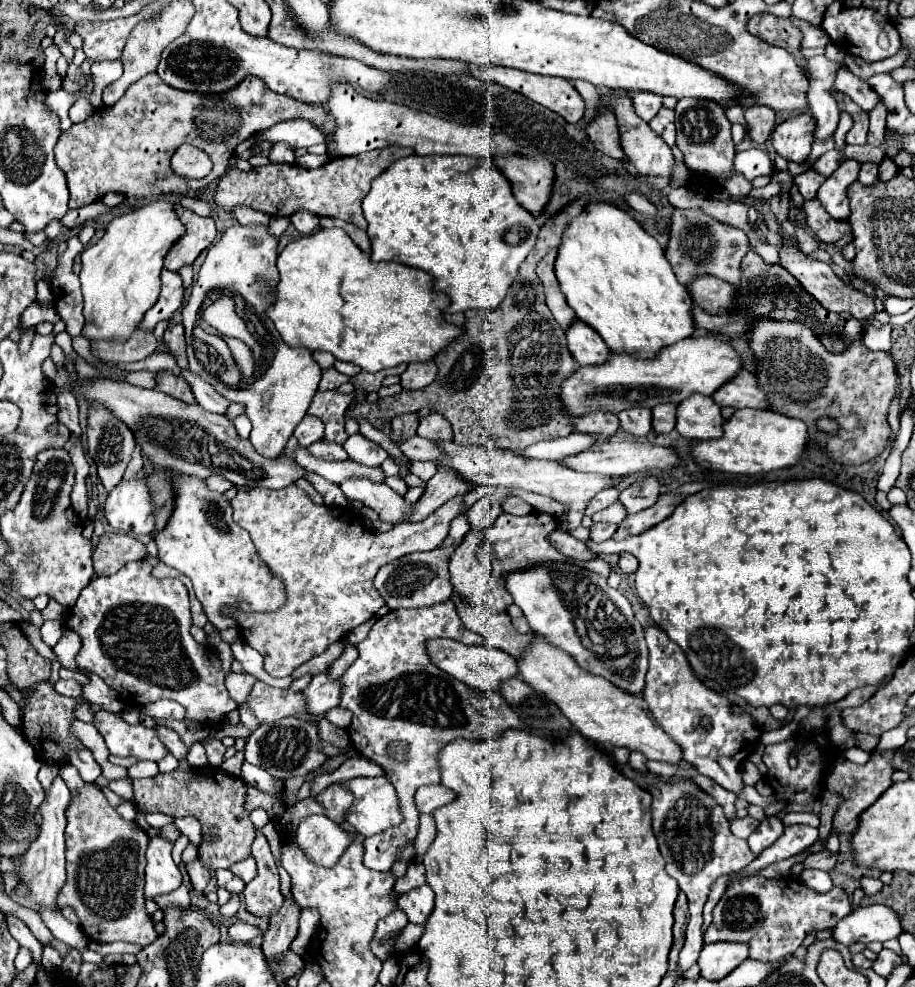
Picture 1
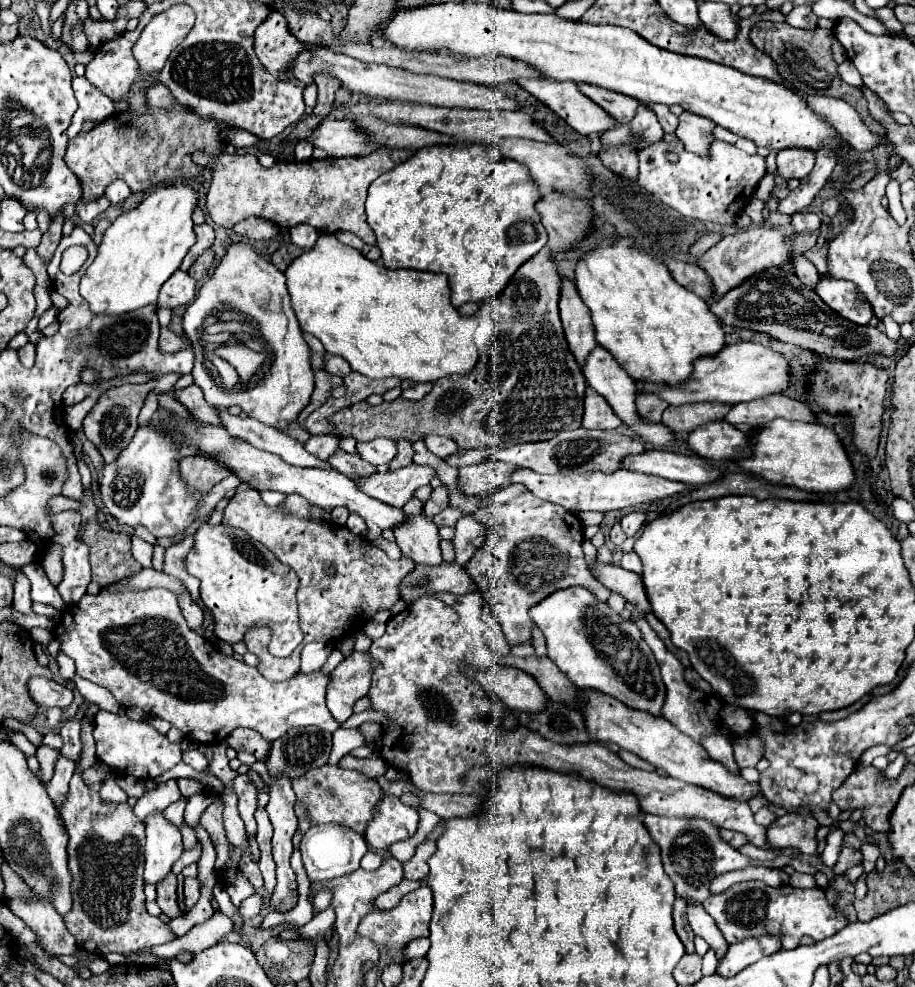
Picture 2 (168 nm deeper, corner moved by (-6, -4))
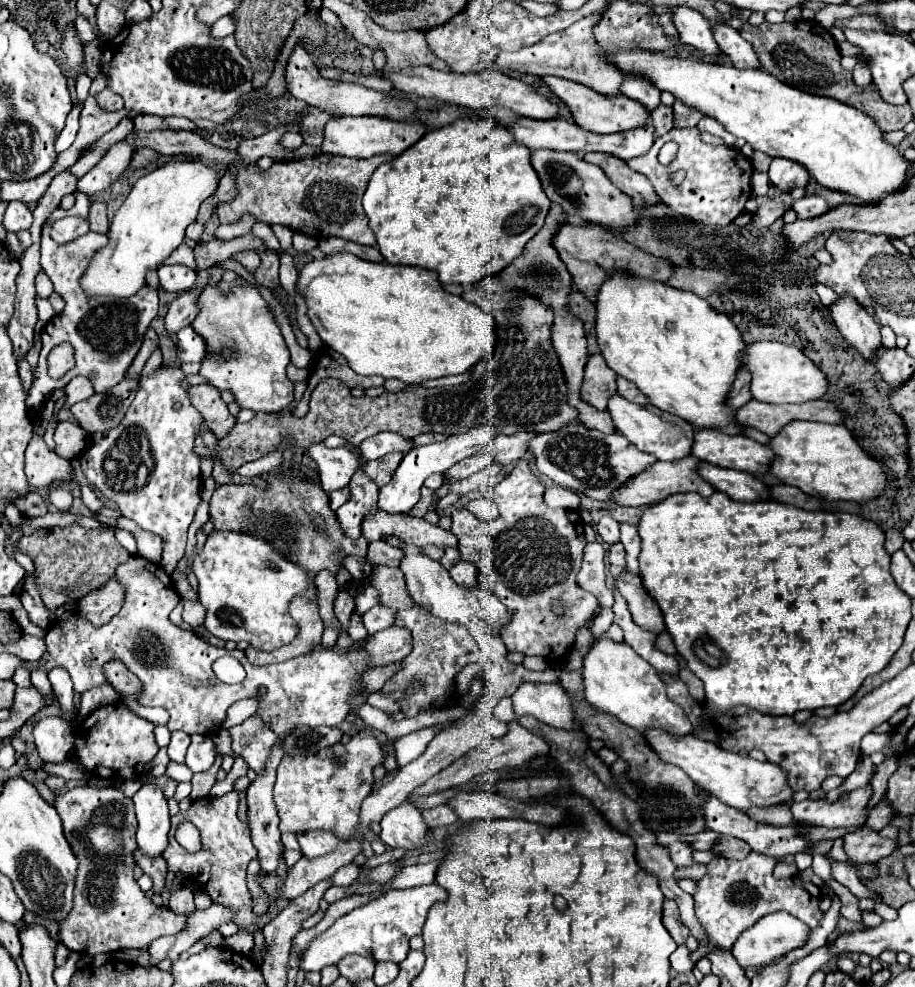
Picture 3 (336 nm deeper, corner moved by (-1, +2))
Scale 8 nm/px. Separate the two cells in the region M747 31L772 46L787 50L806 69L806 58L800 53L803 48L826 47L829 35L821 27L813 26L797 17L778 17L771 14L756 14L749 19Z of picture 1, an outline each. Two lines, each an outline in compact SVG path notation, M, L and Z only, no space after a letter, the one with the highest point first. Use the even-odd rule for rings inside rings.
M756 14L749 19L747 31L772 46L784 48L795 57L801 69L806 69L806 58L800 53L803 34L800 28L792 22L792 17Z
M792 17L792 22L800 28L803 39L800 47L803 48L821 48L826 47L826 44L830 42L829 35L825 33L825 30L821 27L813 26L805 20Z

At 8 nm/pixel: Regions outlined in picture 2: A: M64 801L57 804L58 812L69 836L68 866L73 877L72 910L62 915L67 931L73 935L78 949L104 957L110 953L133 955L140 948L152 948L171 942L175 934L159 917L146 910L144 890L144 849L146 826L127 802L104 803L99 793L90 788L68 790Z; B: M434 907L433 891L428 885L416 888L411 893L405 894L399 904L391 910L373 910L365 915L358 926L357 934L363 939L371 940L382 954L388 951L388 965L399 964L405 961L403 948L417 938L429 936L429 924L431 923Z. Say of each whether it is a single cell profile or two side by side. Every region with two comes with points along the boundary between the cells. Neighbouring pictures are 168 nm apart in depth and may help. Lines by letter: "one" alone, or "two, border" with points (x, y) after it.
A: one
B: one

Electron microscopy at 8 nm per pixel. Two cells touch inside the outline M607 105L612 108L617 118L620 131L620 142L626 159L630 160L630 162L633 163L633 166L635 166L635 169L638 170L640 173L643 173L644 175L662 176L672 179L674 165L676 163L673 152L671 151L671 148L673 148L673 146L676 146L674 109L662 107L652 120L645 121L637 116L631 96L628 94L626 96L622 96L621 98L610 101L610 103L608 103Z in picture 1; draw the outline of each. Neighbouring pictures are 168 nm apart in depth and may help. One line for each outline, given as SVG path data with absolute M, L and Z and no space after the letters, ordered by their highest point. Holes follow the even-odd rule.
M630 95L622 96L614 99L608 103L612 108L617 118L618 127L620 131L620 142L626 159L630 160L635 166L635 169L644 175L662 176L672 179L674 165L676 160L674 158L672 149L667 146L667 143L653 132L648 126L648 121L642 120L635 112L632 99Z
M662 107L652 120L648 120L648 126L667 143L669 148L676 146L674 109Z

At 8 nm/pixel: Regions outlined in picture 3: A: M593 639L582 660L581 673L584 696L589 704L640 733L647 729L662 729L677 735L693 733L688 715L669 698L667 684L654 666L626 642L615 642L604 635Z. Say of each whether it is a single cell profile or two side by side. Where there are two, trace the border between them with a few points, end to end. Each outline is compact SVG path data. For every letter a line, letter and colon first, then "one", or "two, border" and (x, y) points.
A: one

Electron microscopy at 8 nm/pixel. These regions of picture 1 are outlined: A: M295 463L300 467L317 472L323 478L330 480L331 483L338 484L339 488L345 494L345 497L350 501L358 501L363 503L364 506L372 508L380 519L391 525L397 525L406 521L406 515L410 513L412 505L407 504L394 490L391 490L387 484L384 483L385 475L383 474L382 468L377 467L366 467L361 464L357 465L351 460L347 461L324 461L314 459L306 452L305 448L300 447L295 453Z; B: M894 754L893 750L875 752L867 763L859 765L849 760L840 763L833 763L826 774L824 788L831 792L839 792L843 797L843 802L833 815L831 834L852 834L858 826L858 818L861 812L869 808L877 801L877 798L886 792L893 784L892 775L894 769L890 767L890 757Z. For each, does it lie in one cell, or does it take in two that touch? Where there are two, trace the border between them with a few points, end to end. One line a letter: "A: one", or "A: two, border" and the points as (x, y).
A: two, border (383, 483), (364, 475), (352, 475), (338, 485)
B: one

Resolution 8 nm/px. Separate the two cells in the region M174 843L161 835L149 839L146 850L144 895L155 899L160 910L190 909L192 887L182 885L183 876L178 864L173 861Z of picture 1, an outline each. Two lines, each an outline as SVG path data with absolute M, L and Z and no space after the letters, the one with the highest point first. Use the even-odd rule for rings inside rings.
M161 835L149 839L144 884L144 895L147 899L156 899L182 886L181 870L172 858L173 845L174 843L165 840Z
M182 885L174 892L156 897L155 902L160 910L163 911L169 908L177 910L190 909L192 906L191 891L191 886Z

